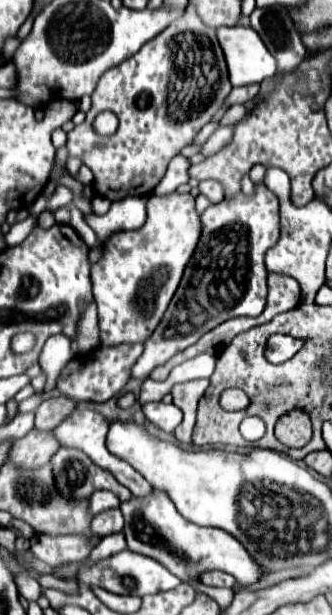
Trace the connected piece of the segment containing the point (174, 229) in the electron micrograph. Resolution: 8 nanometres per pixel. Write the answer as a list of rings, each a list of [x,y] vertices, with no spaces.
[[[151,194],[147,198],[147,220],[139,230],[125,230],[115,232],[109,240],[103,244],[103,254],[91,268],[91,280],[93,280],[93,296],[97,304],[97,318],[99,318],[99,336],[101,342],[107,346],[123,344],[123,342],[145,342],[147,336],[151,336],[153,328],[157,328],[159,320],[163,318],[165,308],[169,306],[179,280],[183,276],[183,270],[193,256],[197,242],[201,238],[201,216],[195,210],[195,198],[191,194],[165,194],[155,196]]]

